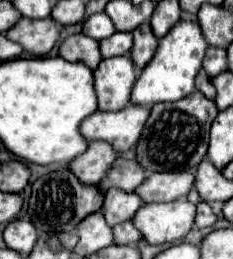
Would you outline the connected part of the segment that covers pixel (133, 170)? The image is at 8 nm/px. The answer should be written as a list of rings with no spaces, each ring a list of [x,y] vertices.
[[[117,158],[115,164],[111,164],[111,172],[107,172],[107,176],[103,176],[103,180],[99,182],[99,188],[121,188],[125,192],[133,192],[143,180],[145,170],[139,166],[139,162]]]

